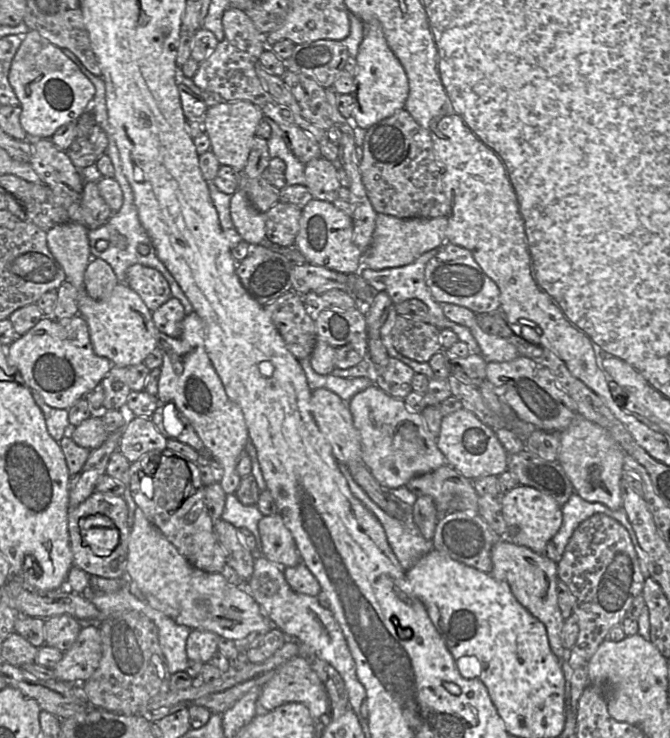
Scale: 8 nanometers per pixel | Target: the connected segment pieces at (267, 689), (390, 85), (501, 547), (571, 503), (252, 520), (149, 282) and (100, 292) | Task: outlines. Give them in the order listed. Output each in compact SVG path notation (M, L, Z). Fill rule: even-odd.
M295 656L282 664L276 673L261 687L257 700L257 714L265 714L290 702L305 705L315 721L318 721L323 714L328 712L329 698L325 686L308 663L299 656Z
M362 21L364 36L356 57L354 77L353 117L360 128L369 129L374 124L391 117L401 109L409 95L409 82L406 71L388 46L381 25L377 21Z
M501 538L497 541L491 549L491 560L493 569L491 575L497 580L506 581L513 595L516 597L518 602L524 606L534 617L541 621L547 631L549 644L554 655L559 659L563 660L568 654L570 659L570 651L566 650L562 644L561 632L564 625L564 618L561 614L558 597L557 597L557 564L554 560L544 557L542 554L536 553L530 548L525 546L516 545L507 538Z
M574 492L568 501L562 506L563 521L558 532L552 538L552 541L556 547L557 555L562 557L565 547L574 530L581 522L596 513L603 513L617 520L626 528L636 551L641 572L645 578L650 577L648 571L648 555L641 548L624 508L622 507L617 510L612 510L602 503L588 502L582 499L576 492Z
M235 494L226 495L221 519L231 523L237 529L246 528L252 532L256 540L255 556L263 556L262 541L258 528L259 521L263 516L257 505L243 505Z
M134 264L128 268L126 284L140 296L152 312L172 297L165 277L158 270L142 264Z
M91 258L84 273L84 287L91 298L97 301L108 298L118 283L112 267L106 261Z

